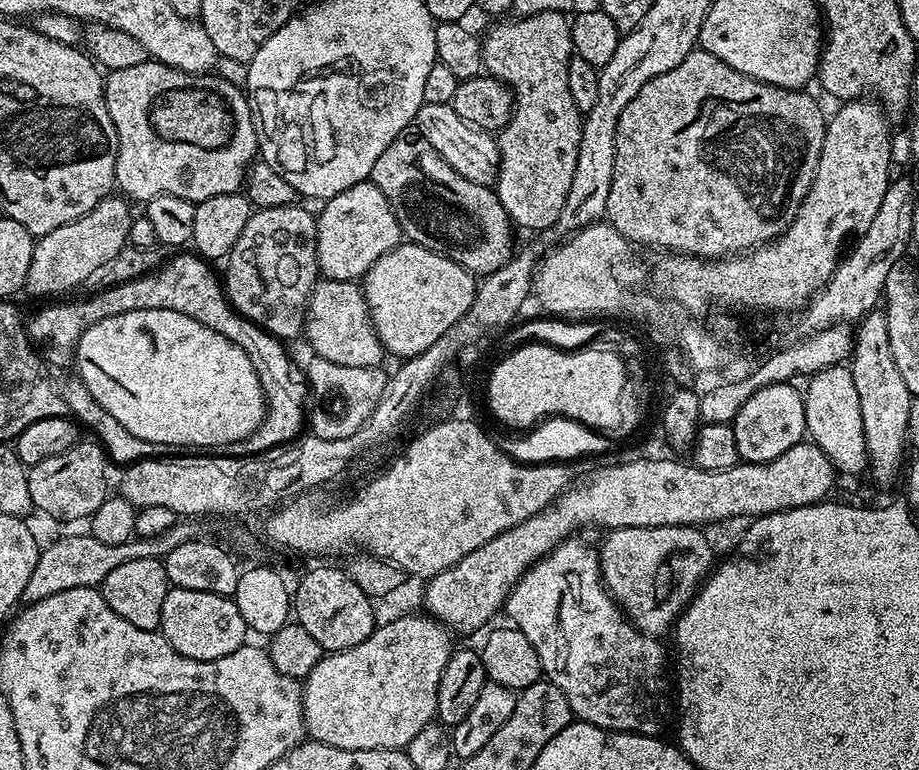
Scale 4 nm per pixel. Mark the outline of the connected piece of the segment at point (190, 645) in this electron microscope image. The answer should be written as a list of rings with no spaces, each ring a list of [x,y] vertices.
[[[169,587],[166,598],[162,601],[162,618],[160,631],[186,658],[195,660],[213,660],[226,658],[226,654],[234,654],[249,639],[250,630],[242,618],[242,610],[238,610],[235,599],[206,594],[202,590],[182,590]]]

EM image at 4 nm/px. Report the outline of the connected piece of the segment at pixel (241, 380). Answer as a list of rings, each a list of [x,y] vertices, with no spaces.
[[[147,308],[146,310],[130,310],[126,314],[117,314],[110,318],[105,318],[100,322],[94,322],[84,333],[81,334],[77,342],[74,369],[80,375],[83,391],[94,394],[94,402],[102,406],[134,438],[146,438],[146,442],[158,442],[175,446],[175,444],[185,444],[188,450],[224,450],[229,444],[245,440],[264,420],[266,411],[266,401],[264,398],[264,385],[262,376],[256,373],[253,357],[247,356],[242,349],[234,342],[230,342],[222,334],[210,330],[210,326],[202,326],[202,322],[194,322],[194,318],[186,318],[186,314],[178,314],[178,310],[158,310],[157,308]]]

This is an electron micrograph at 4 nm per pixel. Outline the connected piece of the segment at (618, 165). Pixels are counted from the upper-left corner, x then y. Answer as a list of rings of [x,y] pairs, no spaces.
[[[694,50],[690,54],[686,54],[686,58],[682,58],[682,62],[678,62],[678,66],[674,66],[674,70],[666,70],[666,74],[658,74],[658,78],[650,78],[650,82],[646,82],[646,86],[642,86],[642,90],[638,90],[638,94],[634,94],[630,106],[626,106],[626,110],[622,110],[622,118],[618,118],[618,134],[616,135],[616,149],[614,150],[614,182],[610,182],[610,199],[606,202],[606,210],[604,211],[607,223],[612,224],[614,230],[618,230],[618,234],[625,236],[633,245],[639,246],[639,244],[645,244],[648,248],[664,248],[660,250],[668,254],[698,256],[706,260],[724,258],[729,254],[743,254],[753,248],[758,248],[772,243],[773,240],[777,240],[794,222],[794,218],[798,214],[798,210],[802,206],[802,202],[814,182],[814,174],[818,170],[818,158],[822,154],[826,112],[824,116],[819,102],[814,97],[807,96],[806,93],[807,91],[804,90],[779,88],[773,84],[767,84],[761,80],[750,78],[746,74],[742,74],[738,70],[726,66],[726,62],[722,62],[722,58],[714,58],[714,54],[703,50]]]

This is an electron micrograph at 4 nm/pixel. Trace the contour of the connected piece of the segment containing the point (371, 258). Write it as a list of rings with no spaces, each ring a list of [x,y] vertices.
[[[371,179],[363,180],[360,184],[350,186],[350,190],[342,190],[334,198],[323,201],[321,212],[316,216],[316,261],[320,267],[319,275],[325,280],[359,281],[390,250],[394,250],[401,243],[402,233],[400,223],[390,210],[390,202],[378,186],[372,184]]]

